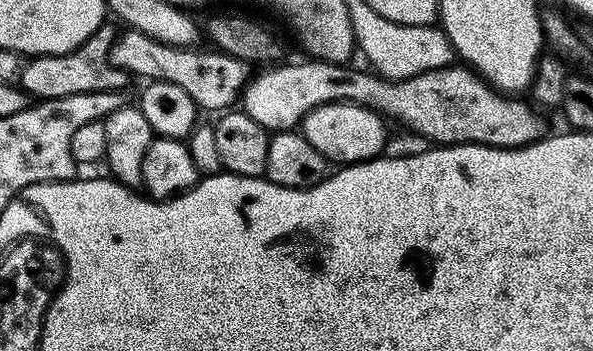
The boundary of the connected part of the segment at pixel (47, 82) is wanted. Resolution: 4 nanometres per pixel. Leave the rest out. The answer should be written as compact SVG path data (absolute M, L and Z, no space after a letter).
M104 25L93 33L77 49L73 49L64 55L36 55L28 58L23 64L23 72L18 81L18 86L34 97L42 101L47 99L72 97L74 94L87 94L94 91L124 90L129 75L119 67L111 63L111 46L117 38L117 31L110 25Z

